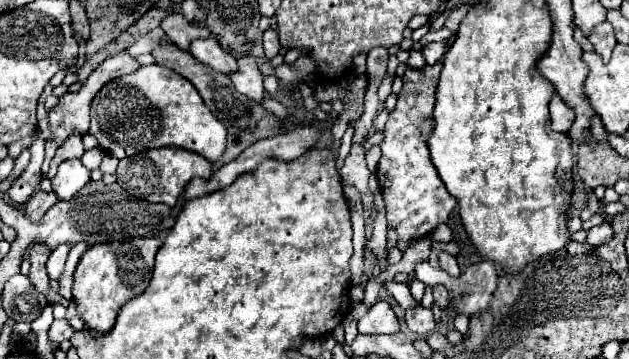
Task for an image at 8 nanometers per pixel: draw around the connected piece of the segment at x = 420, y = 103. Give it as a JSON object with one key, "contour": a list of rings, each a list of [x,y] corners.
{"contour":[[[441,62],[435,66],[425,66],[423,70],[405,70],[397,106],[385,124],[385,140],[381,144],[383,156],[379,162],[377,180],[387,204],[387,222],[397,232],[397,248],[401,252],[405,252],[411,242],[431,234],[437,224],[447,222],[449,214],[457,206],[457,200],[447,192],[443,180],[439,178],[427,148],[427,140],[435,128],[433,106],[439,84],[439,68]]]}

